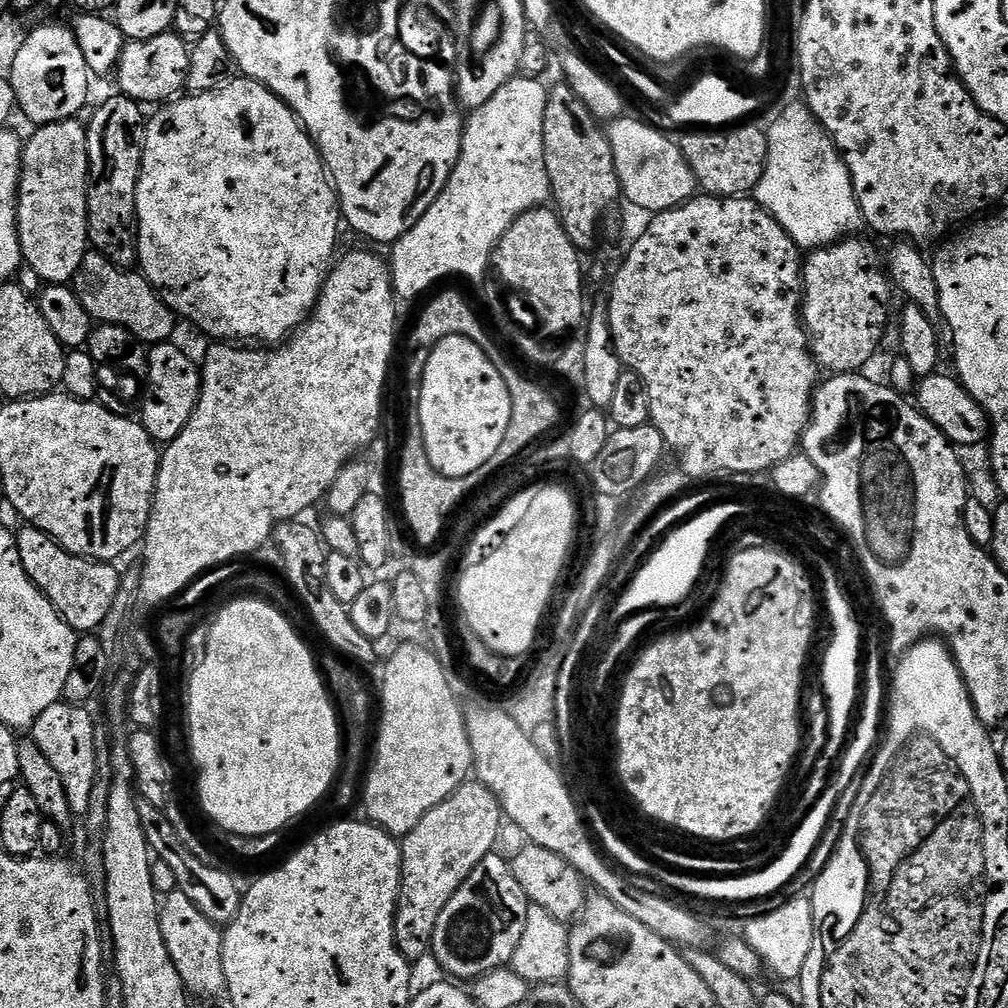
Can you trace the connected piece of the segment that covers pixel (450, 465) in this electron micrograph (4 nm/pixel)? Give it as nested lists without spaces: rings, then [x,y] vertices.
[[[451,336],[430,349],[418,415],[426,454],[438,474],[462,478],[486,466],[502,446],[502,438],[506,438],[511,413],[510,390],[506,390],[506,382],[494,362],[477,344]]]

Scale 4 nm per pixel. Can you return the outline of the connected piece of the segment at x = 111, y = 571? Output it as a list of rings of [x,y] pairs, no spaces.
[[[24,526],[24,529],[16,532],[16,541],[26,574],[55,606],[62,619],[77,634],[92,634],[99,630],[118,595],[121,569],[116,569],[117,565],[112,562],[75,556],[40,528]]]

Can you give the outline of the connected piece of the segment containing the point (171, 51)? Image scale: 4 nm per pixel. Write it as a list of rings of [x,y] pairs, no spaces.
[[[172,30],[154,38],[127,41],[114,71],[114,79],[116,78],[116,84],[120,87],[117,89],[141,106],[163,105],[179,97],[187,89],[191,61],[192,49],[189,41]]]

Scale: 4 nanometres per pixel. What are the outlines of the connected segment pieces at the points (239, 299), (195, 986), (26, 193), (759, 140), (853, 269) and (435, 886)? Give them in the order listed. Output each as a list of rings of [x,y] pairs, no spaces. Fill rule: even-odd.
[[[238,78],[230,82],[230,86],[222,86],[222,90],[181,95],[153,112],[156,113],[153,116],[151,113],[144,129],[144,153],[136,191],[136,254],[139,271],[154,285],[166,306],[177,317],[184,319],[185,316],[206,335],[216,336],[212,338],[219,338],[224,342],[256,341],[264,346],[283,344],[309,319],[312,309],[316,307],[316,299],[320,296],[324,279],[327,278],[337,255],[336,239],[340,236],[340,228],[342,229],[340,201],[336,198],[336,190],[332,187],[316,143],[300,123],[296,113],[283,100],[277,98],[266,85],[247,78]]]
[[[178,890],[167,893],[163,897],[160,905],[160,925],[162,926],[162,938],[166,938],[166,950],[170,950],[170,958],[189,993],[193,997],[216,996],[219,992],[221,995],[225,991],[224,983],[226,982],[226,974],[222,970],[224,933],[221,925],[206,918],[206,914],[202,914],[202,910],[198,910],[198,906],[194,906],[194,902],[190,902],[190,898],[186,898],[186,894]]]
[[[80,120],[58,121],[53,124],[42,125],[35,129],[33,136],[26,140],[22,148],[20,158],[20,190],[16,197],[16,229],[20,235],[20,255],[23,263],[30,266],[38,274],[38,278],[45,285],[62,284],[71,285],[72,280],[78,274],[78,266],[82,266],[82,258],[90,250],[88,242],[88,129]]]
[[[744,122],[739,126],[729,127],[727,130],[684,130],[681,136],[675,137],[676,144],[682,150],[682,154],[686,158],[686,162],[690,166],[690,170],[694,174],[697,185],[709,196],[742,196],[747,197],[749,194],[755,193],[758,182],[762,178],[762,174],[766,170],[766,158],[768,157],[768,134],[763,127],[755,128],[754,125],[748,124],[752,122]]]
[[[845,238],[826,248],[817,248],[807,253],[802,264],[802,319],[808,334],[810,351],[821,369],[832,374],[856,374],[863,364],[872,360],[872,355],[884,340],[888,328],[888,307],[892,304],[893,285],[872,244],[860,238]]]
[[[465,782],[454,790],[454,794],[447,796],[410,834],[402,837],[400,844],[400,857],[402,858],[402,870],[400,871],[400,903],[396,905],[396,925],[394,926],[394,938],[398,950],[409,962],[417,962],[423,956],[427,957],[432,950],[434,938],[434,926],[438,926],[438,917],[442,910],[446,910],[446,902],[454,898],[458,886],[466,882],[470,870],[482,862],[482,858],[493,855],[496,839],[500,836],[500,820],[502,821],[502,809],[498,798],[484,784],[479,782]]]

